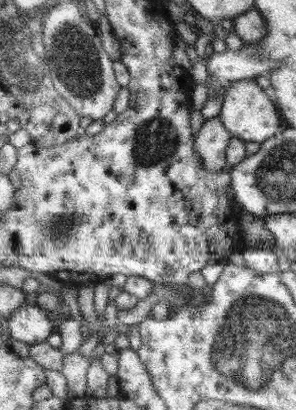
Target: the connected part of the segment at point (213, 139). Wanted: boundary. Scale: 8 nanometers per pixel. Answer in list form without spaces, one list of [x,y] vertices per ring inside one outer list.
[[[221,115],[207,119],[198,130],[195,147],[199,157],[205,161],[205,169],[221,173],[229,169],[227,150],[234,136],[221,122]]]

